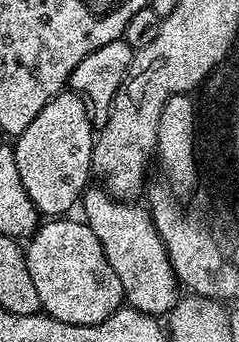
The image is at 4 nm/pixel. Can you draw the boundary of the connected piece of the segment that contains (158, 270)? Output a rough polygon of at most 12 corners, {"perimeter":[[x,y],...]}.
{"perimeter":[[80,199],[123,299],[166,316],[180,283],[149,209]]}

